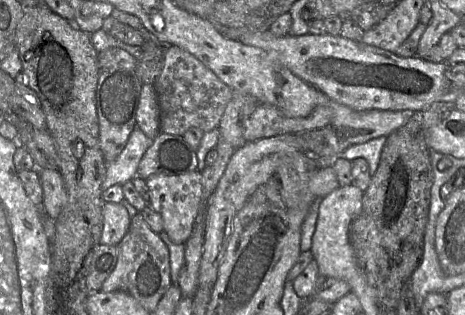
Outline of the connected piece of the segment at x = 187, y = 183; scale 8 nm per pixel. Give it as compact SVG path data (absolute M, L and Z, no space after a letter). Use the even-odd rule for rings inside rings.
M197 169L178 175L154 174L146 179L146 183L150 190L149 205L162 216L164 231L172 241L185 244L201 211L202 172Z

